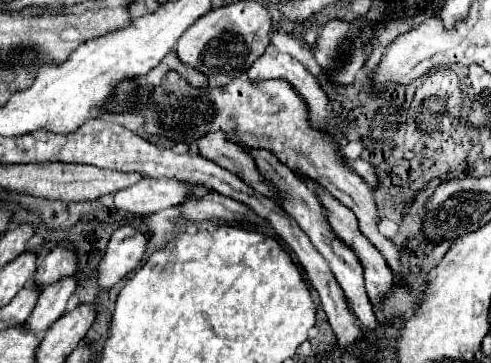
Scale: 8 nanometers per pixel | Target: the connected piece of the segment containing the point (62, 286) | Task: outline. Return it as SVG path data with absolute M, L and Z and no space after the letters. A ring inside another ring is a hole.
M76 276L60 278L56 284L50 284L42 290L32 316L26 322L26 328L32 332L42 330L42 334L66 312L66 302L76 290Z

